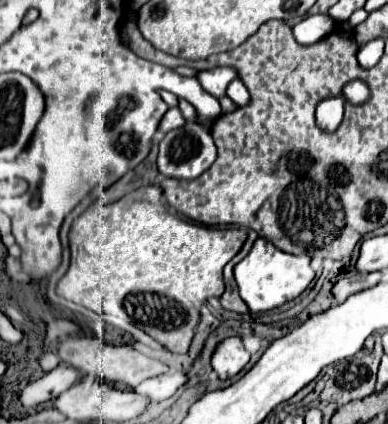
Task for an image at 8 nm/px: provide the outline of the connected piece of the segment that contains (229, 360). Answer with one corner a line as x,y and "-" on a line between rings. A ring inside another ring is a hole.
227,337
223,339
211,357
211,365
215,369
215,373
219,375
219,379
231,379
233,375
237,375
249,361
249,353
243,347
243,339
241,337

